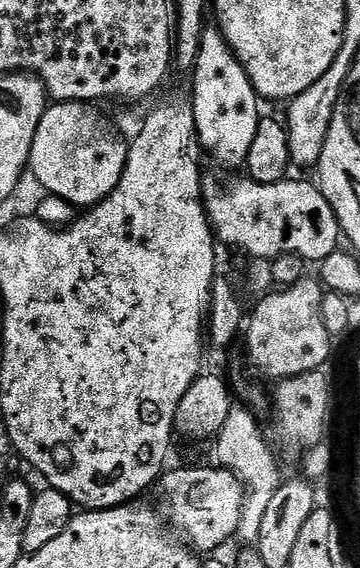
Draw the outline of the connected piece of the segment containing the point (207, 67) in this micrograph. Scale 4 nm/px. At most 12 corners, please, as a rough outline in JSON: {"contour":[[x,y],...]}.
{"contour":[[217,27],[192,69],[201,151],[241,169],[260,97]]}

